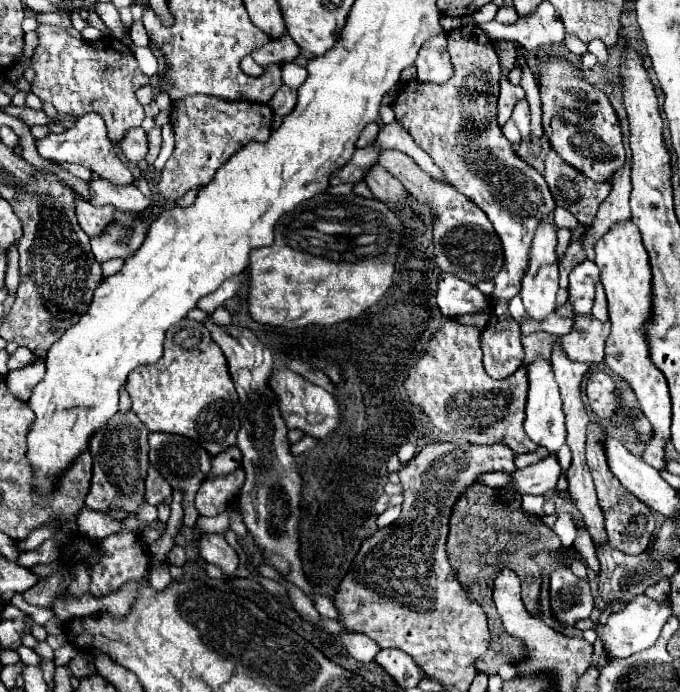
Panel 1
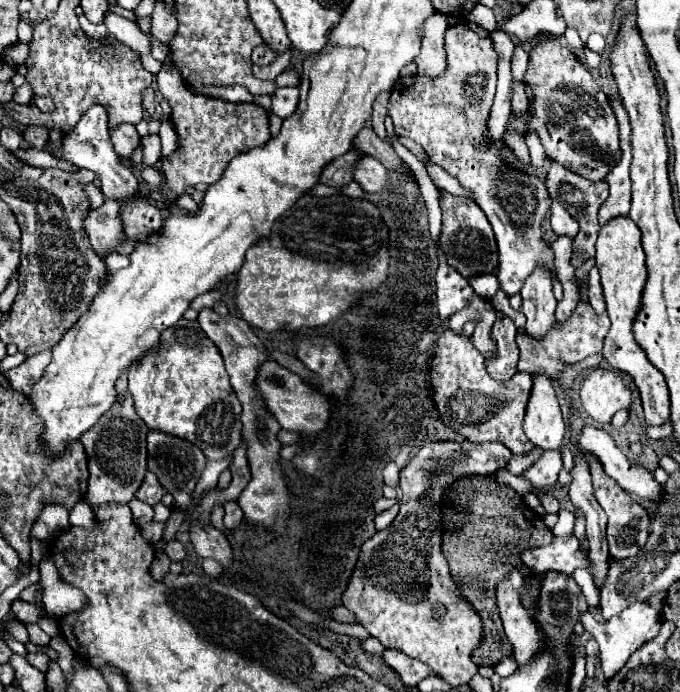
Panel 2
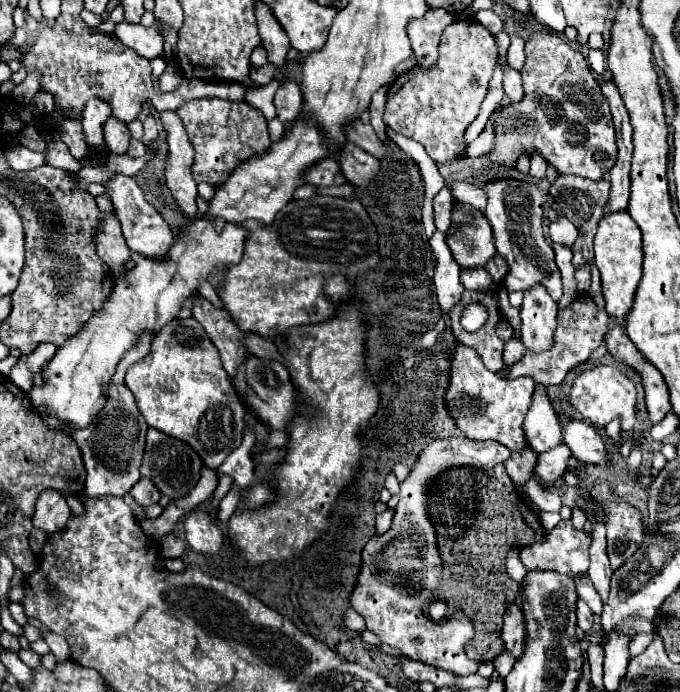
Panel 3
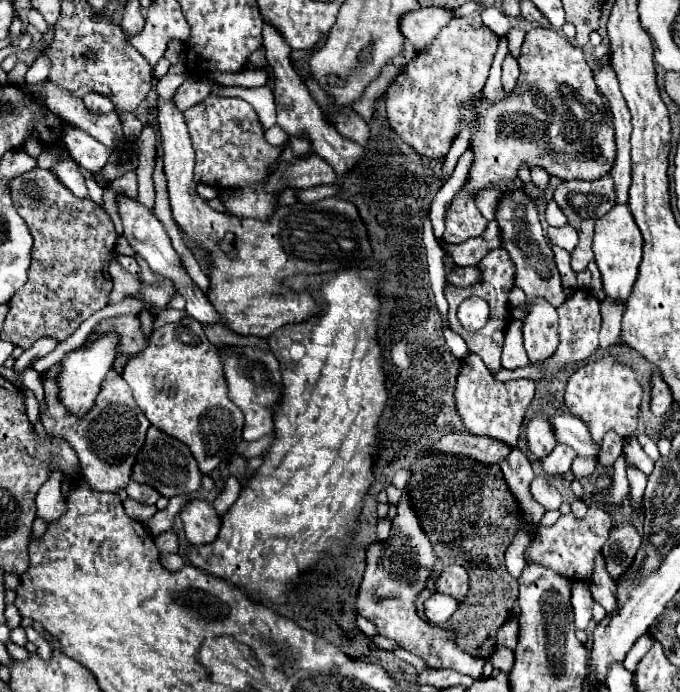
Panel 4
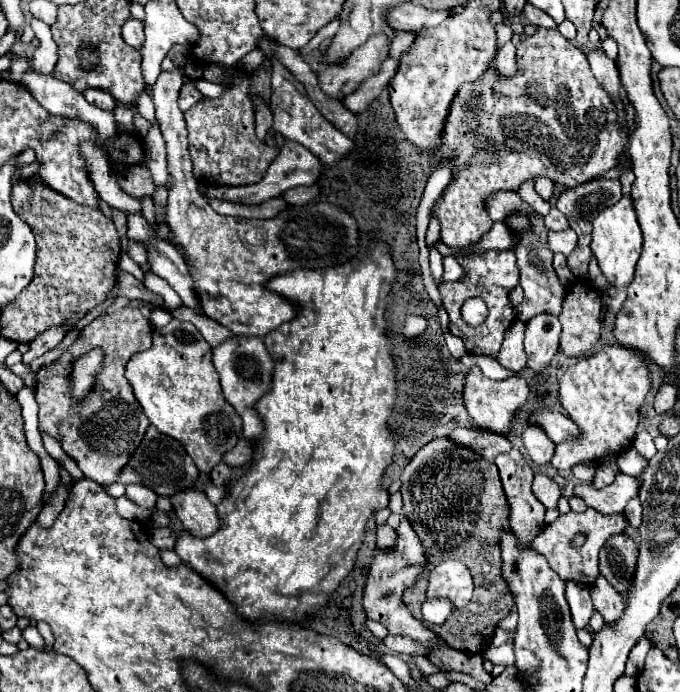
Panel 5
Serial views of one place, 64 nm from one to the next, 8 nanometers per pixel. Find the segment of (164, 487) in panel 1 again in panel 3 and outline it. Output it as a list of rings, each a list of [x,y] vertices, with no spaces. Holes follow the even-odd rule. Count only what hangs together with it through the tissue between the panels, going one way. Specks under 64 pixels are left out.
[[[140,478],[136,486],[130,490],[130,496],[136,498],[136,502],[142,506],[150,506],[150,504],[156,504],[162,494],[160,490],[154,488],[154,482],[150,478]]]

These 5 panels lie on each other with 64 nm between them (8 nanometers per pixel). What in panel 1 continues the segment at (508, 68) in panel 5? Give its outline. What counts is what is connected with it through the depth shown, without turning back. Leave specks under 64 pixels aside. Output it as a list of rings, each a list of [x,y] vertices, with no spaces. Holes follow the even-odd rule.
[[[520,100],[514,108],[514,114],[512,114],[512,120],[516,122],[520,134],[522,134],[522,142],[530,140],[530,108],[528,108],[528,102],[526,100]]]

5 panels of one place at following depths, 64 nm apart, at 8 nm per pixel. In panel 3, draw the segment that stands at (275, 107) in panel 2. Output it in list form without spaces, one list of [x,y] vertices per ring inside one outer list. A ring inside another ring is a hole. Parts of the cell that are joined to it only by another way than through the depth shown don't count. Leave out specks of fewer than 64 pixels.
[[[286,80],[278,88],[278,92],[274,96],[274,106],[276,106],[278,120],[282,120],[282,122],[294,120],[300,114],[300,110],[302,110],[302,92],[300,92],[300,86],[294,80]]]

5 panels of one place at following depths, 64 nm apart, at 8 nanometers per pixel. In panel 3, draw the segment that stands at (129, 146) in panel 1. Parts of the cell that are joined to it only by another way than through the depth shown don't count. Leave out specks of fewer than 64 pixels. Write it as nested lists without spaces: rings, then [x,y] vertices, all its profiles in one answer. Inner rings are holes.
[[[110,116],[104,124],[104,140],[112,154],[126,154],[130,144],[130,130],[124,122]]]

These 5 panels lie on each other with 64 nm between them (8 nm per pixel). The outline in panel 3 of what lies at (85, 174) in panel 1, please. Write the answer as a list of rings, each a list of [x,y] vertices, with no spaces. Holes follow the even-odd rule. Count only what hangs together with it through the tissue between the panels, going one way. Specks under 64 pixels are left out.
[[[10,146],[10,148],[6,148],[4,156],[14,170],[32,170],[32,168],[46,164],[44,152],[34,152],[24,146]]]

